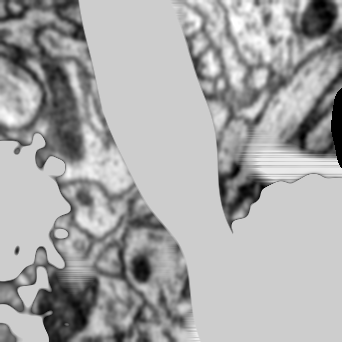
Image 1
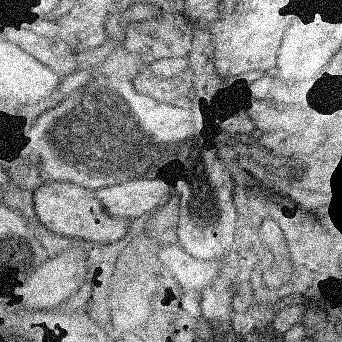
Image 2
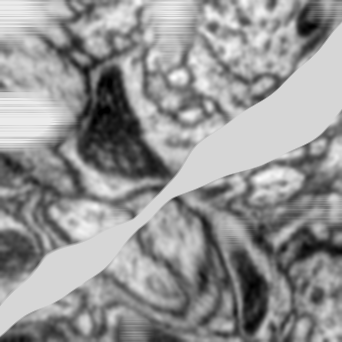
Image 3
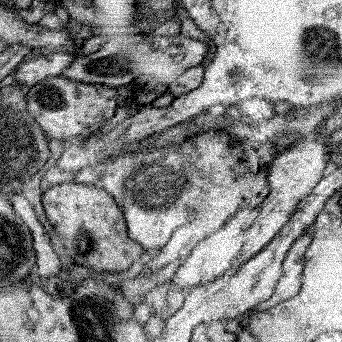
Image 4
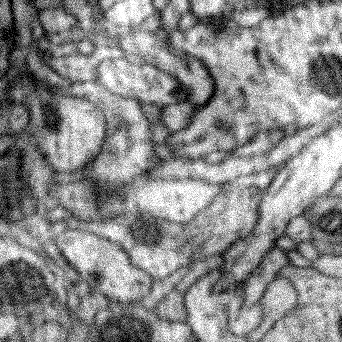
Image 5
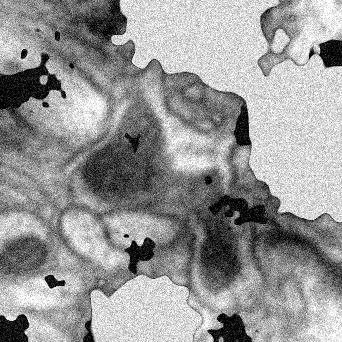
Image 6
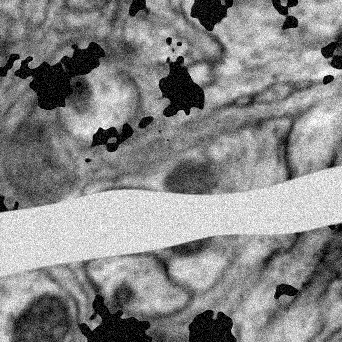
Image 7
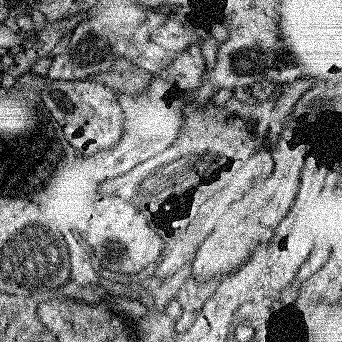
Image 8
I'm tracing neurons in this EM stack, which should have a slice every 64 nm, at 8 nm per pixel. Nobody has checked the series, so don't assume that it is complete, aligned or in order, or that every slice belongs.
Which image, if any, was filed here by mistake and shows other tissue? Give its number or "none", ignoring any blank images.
none

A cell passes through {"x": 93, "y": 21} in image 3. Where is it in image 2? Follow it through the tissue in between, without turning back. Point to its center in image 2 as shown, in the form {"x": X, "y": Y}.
{"x": 83, "y": 25}

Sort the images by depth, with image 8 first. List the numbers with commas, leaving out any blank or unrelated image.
8, 4, 7, 5, 1, 3, 6, 2

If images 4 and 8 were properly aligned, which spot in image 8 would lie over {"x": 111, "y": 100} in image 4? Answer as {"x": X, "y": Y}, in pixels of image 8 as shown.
{"x": 108, "y": 96}

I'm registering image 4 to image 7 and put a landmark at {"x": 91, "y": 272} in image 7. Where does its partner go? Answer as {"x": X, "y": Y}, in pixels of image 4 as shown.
{"x": 48, "y": 205}

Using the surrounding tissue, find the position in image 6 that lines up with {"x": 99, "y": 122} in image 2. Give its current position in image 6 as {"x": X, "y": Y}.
{"x": 127, "y": 150}

